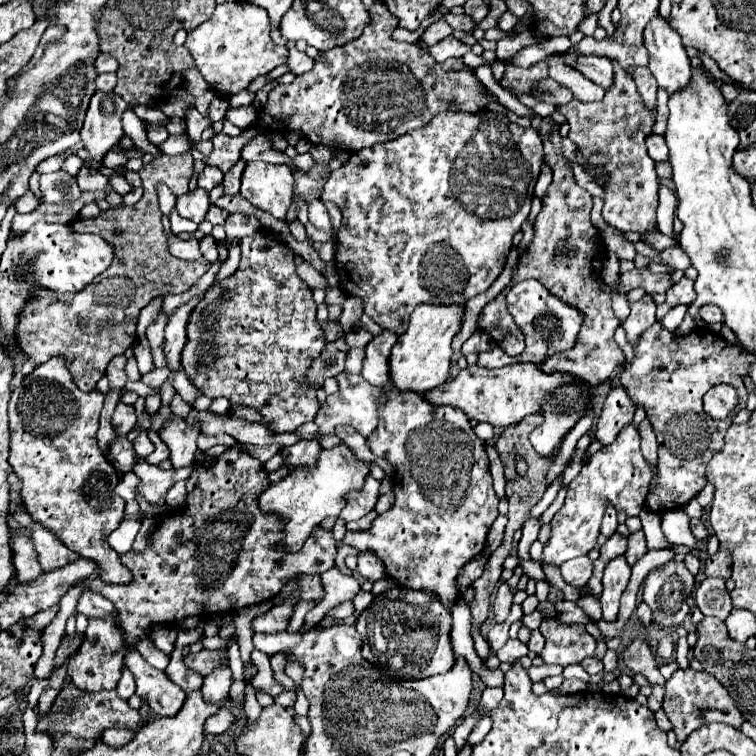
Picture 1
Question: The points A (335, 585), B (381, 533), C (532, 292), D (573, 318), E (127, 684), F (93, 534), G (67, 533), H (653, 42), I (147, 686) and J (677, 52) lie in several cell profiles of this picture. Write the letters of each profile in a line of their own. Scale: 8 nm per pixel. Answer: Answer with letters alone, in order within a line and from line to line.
A
B
C D
E
F G
H J
I

